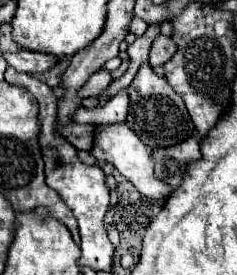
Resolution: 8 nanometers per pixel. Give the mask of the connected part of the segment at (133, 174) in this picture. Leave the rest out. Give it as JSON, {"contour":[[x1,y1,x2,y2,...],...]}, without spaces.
{"contour":[[109,124,109,126,97,126,95,132,95,146,91,150,91,154,97,160,105,160,109,164,115,166,115,170,119,170,119,174,123,174,143,196,157,200,157,202,165,202,169,198,169,194,173,192,173,188,167,182,161,182,161,178,155,176,155,166,153,166,153,150,149,146,145,146,137,134,125,124]]}

